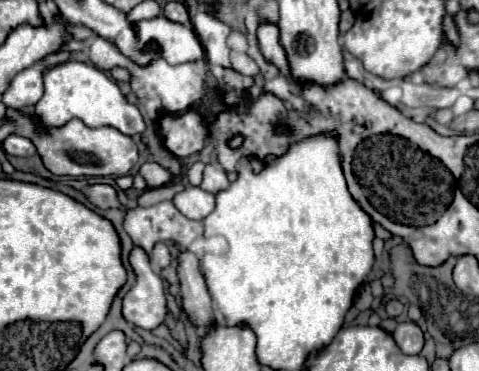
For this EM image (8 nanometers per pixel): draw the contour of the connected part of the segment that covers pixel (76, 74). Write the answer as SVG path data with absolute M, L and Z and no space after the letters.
M82 62L58 64L44 72L44 96L36 104L36 114L46 126L64 126L64 122L80 118L90 128L112 126L128 136L140 134L146 128L140 110L124 98L116 82L96 66Z

